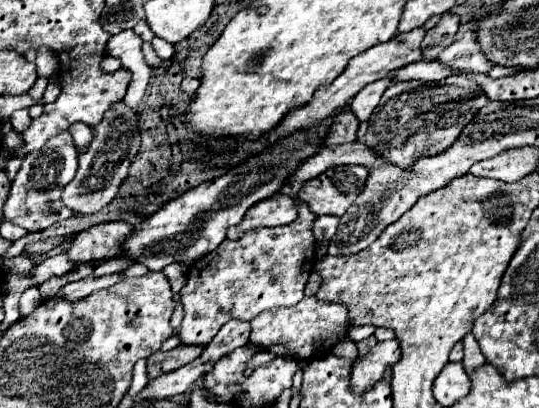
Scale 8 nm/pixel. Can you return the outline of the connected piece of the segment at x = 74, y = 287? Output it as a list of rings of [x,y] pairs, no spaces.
[[[115,273],[115,275],[103,275],[103,277],[87,277],[83,281],[73,281],[73,283],[67,283],[65,287],[59,289],[59,293],[55,297],[65,297],[67,301],[77,301],[81,297],[87,297],[91,295],[93,291],[99,291],[99,289],[107,289],[115,283],[119,283],[123,279],[123,275]]]

